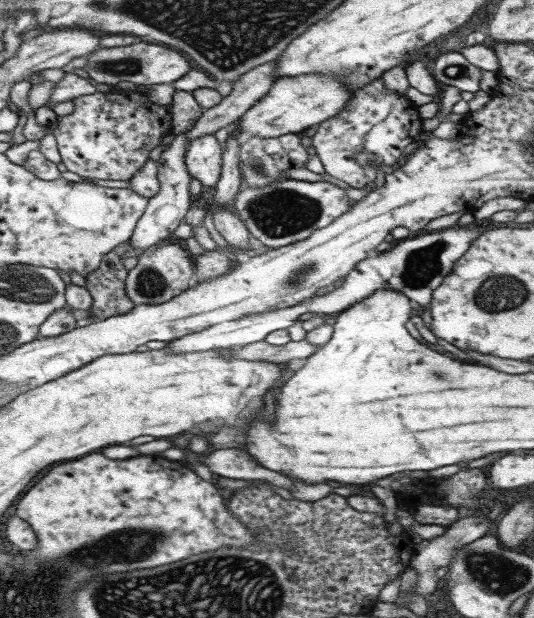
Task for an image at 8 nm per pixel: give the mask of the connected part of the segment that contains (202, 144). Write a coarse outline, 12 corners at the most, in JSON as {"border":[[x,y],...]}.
{"border":[[214,134],[192,140],[186,168],[202,186],[221,177],[222,148]]}

